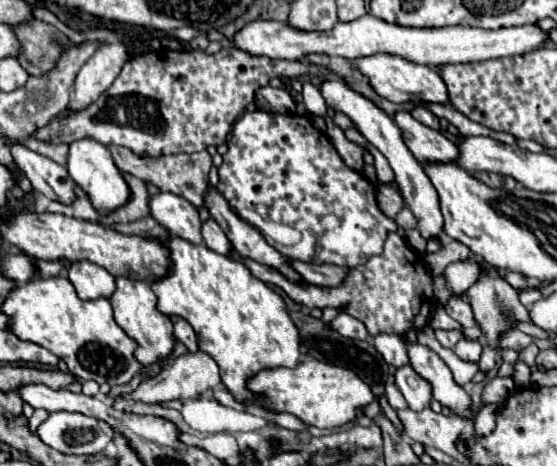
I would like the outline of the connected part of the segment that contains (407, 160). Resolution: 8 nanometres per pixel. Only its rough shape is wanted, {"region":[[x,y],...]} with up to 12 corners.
{"region":[[344,79],[326,105],[388,159],[424,239],[442,235],[438,195],[392,117]]}

